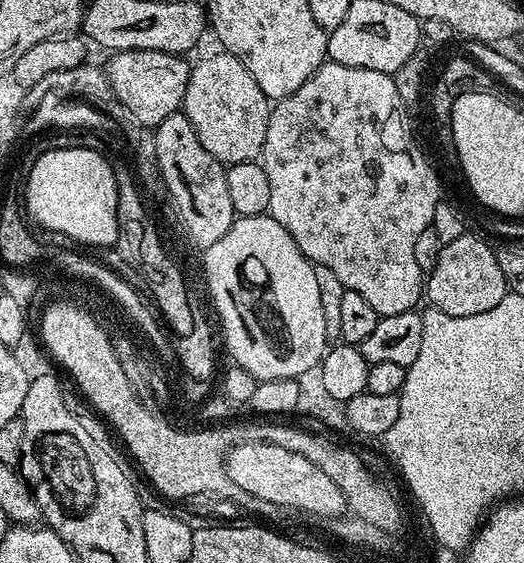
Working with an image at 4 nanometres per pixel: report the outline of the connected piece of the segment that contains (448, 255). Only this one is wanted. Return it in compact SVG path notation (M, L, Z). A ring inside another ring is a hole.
M471 233L443 244L434 269L426 275L427 302L450 317L474 317L474 313L486 313L486 309L494 309L507 294L508 282L502 277L502 269L498 269L493 244Z

